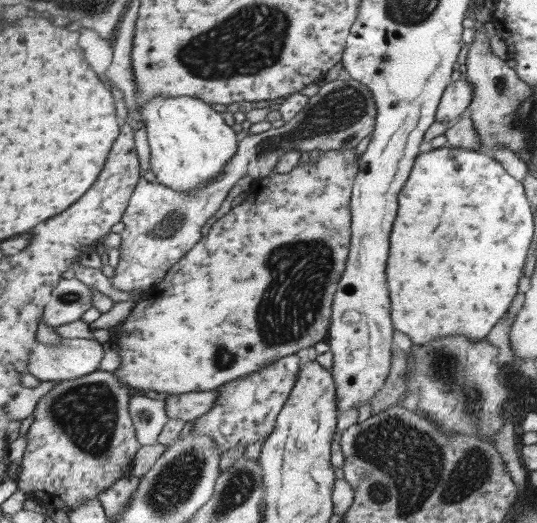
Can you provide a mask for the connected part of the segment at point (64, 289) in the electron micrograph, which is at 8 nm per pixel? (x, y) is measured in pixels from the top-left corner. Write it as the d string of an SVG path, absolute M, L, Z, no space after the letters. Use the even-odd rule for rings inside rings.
M62 279L51 293L41 319L52 327L78 321L93 306L92 296L92 290L82 281Z

